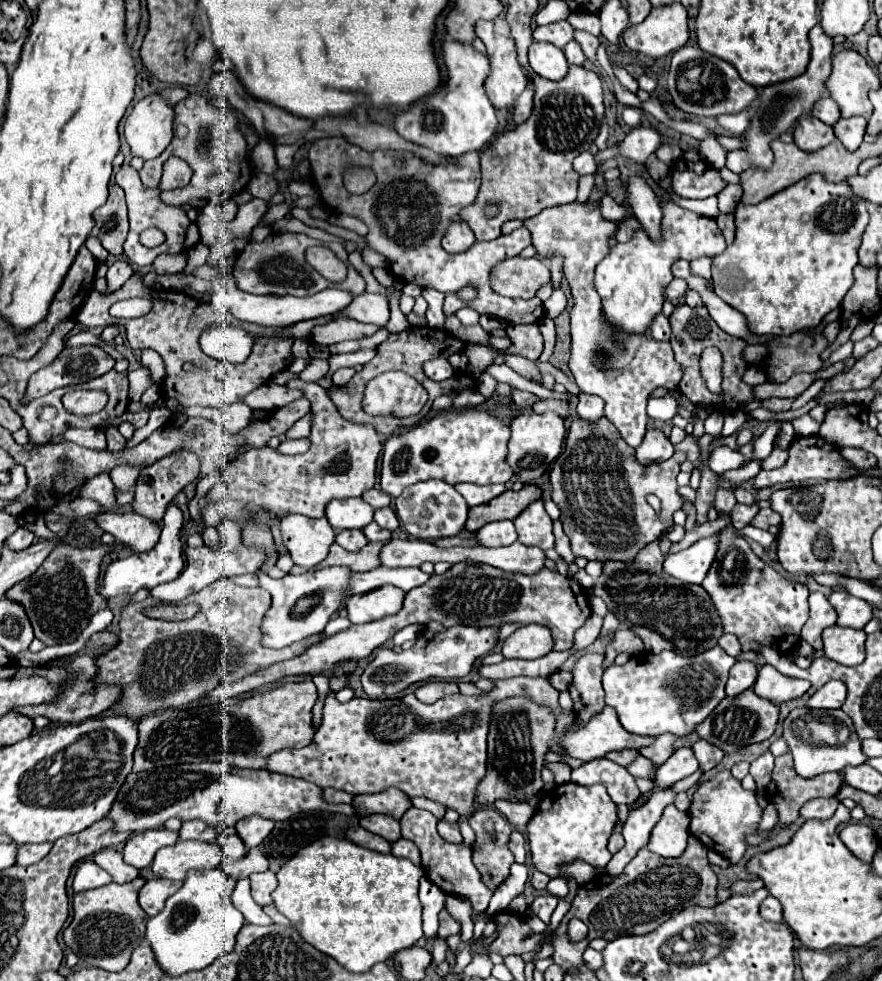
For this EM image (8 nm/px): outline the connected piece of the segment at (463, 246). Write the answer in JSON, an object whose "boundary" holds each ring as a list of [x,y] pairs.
{"boundary":[[[461,220],[453,222],[453,224],[449,226],[447,234],[445,234],[445,250],[447,250],[449,254],[465,252],[473,242],[475,242],[473,230],[471,230],[465,222],[461,222]]]}

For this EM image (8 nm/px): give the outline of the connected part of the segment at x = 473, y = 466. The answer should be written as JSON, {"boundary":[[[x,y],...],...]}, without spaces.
{"boundary":[[[441,412],[433,420],[409,430],[409,434],[395,434],[385,440],[379,480],[381,490],[397,498],[409,484],[429,478],[441,478],[449,484],[505,484],[513,476],[511,466],[505,462],[507,442],[509,426],[505,426],[503,422],[499,422],[499,418],[487,412]]]}

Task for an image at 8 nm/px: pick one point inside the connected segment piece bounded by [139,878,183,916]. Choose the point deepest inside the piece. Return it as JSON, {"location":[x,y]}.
{"location":[152,897]}

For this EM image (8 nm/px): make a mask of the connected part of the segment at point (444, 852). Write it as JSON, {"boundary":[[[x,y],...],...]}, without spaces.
{"boundary":[[[409,808],[405,812],[405,816],[401,818],[401,832],[407,840],[413,840],[419,846],[421,864],[423,864],[425,876],[431,882],[435,882],[447,894],[467,898],[473,904],[473,916],[487,910],[493,892],[487,890],[487,886],[483,886],[481,874],[475,870],[475,864],[471,862],[471,846],[445,842],[437,832],[437,818],[431,812],[419,810],[419,808]]]}

